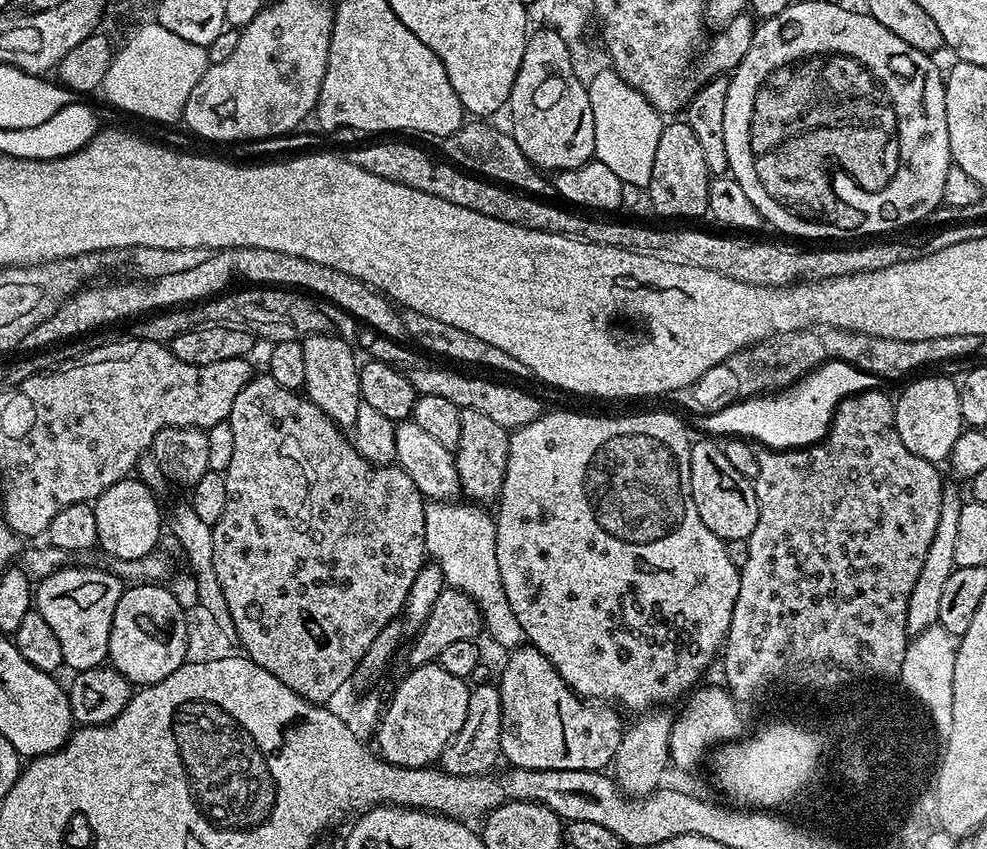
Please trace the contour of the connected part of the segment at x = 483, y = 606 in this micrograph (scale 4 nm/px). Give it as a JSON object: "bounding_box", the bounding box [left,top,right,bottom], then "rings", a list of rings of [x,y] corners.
{"bounding_box":[424,502,525,650],"rings":[[[432,502],[424,509],[426,514],[426,530],[424,531],[425,553],[439,566],[444,574],[445,585],[457,588],[474,600],[484,617],[487,635],[492,635],[496,644],[507,650],[515,650],[525,643],[522,626],[518,626],[518,618],[514,618],[514,610],[510,610],[510,602],[506,599],[506,590],[502,586],[502,574],[498,574],[498,550],[496,549],[496,521],[491,511],[471,503]]]}

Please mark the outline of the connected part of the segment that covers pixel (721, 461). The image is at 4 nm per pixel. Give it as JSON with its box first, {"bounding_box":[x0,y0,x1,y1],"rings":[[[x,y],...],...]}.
{"bounding_box":[690,439,758,540],"rings":[[[700,439],[693,441],[690,456],[691,493],[698,514],[706,528],[721,540],[745,540],[758,522],[755,485],[730,465],[723,447],[717,441]]]}

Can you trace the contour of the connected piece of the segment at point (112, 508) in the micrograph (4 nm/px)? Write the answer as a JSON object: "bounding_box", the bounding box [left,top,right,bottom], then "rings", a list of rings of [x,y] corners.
{"bounding_box":[94,478,160,560],"rings":[[[129,478],[114,482],[94,502],[94,522],[98,522],[98,538],[96,543],[99,551],[104,551],[112,560],[137,560],[146,554],[157,551],[156,543],[160,540],[160,504],[156,493],[144,485],[139,478]]]}

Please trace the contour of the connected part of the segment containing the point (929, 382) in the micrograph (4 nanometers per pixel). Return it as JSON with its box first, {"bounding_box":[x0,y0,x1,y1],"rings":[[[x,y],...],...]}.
{"bounding_box":[894,375,966,465],"rings":[[[935,375],[924,376],[906,385],[900,397],[895,397],[894,403],[898,438],[902,438],[906,450],[910,450],[910,454],[918,454],[918,458],[926,458],[931,464],[939,465],[940,460],[947,461],[951,457],[954,442],[958,442],[966,425],[962,418],[962,405],[958,402],[957,381],[951,376]]]}

